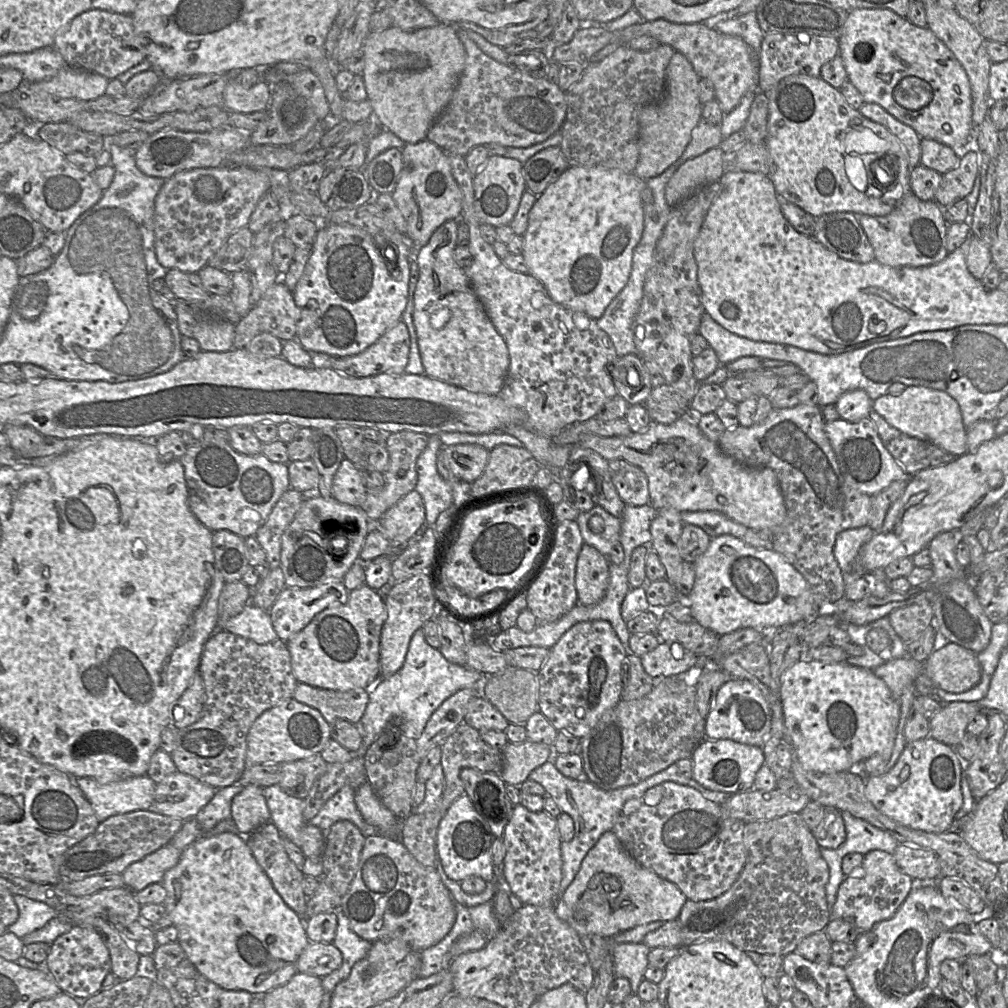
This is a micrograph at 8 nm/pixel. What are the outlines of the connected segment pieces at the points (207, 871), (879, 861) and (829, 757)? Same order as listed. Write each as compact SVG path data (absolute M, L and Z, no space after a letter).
M228 832L210 838L201 836L182 851L179 862L165 872L161 883L167 891L167 896L162 904L165 906L166 914L178 930L177 941L196 969L212 982L228 990L246 990L252 994L265 994L269 990L287 983L297 973L297 960L310 943L305 930L305 920L283 901L267 874L254 858L246 839Z
M870 851L864 855L860 869L855 869L840 884L831 919L852 920L861 933L867 932L877 923L892 918L915 886L916 881L901 872L892 854Z
M803 656L782 674L780 701L789 741L807 770L850 771L894 745L900 714L898 702L884 680L871 669Z

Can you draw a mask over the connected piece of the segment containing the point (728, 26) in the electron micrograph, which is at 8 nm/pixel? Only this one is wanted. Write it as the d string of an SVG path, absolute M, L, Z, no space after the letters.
M755 11L721 21L715 28L723 34L740 37L758 55L765 33L759 25Z

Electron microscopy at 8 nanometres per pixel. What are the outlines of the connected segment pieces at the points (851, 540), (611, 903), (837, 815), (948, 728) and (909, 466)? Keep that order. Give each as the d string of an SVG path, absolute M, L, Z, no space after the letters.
M869 526L846 529L836 536L834 556L839 567L845 574L866 575L869 572L858 571L857 560L859 551L873 536L874 530Z
M609 830L601 835L585 856L575 878L556 902L555 912L561 920L574 928L579 936L598 934L613 938L639 925L677 919L686 901L687 897L674 883L640 865L624 848L615 833Z
M831 806L824 807L822 819L812 833L820 847L839 848L846 839L846 828L841 812Z
M955 701L946 703L930 720L930 736L952 748L967 733L967 726L975 715L984 711L979 702Z
M873 409L868 417L876 425L885 448L908 475L913 475L928 467L950 463L957 457L931 442L910 436L891 426Z

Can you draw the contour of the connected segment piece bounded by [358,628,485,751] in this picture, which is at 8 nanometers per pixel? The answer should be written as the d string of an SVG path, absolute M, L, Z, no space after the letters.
M423 628L416 630L401 669L388 677L379 678L369 690L369 701L358 724L362 751L388 729L397 729L411 739L418 739L432 713L447 698L459 690L479 687L484 679L482 673L446 660L439 649L426 642Z

